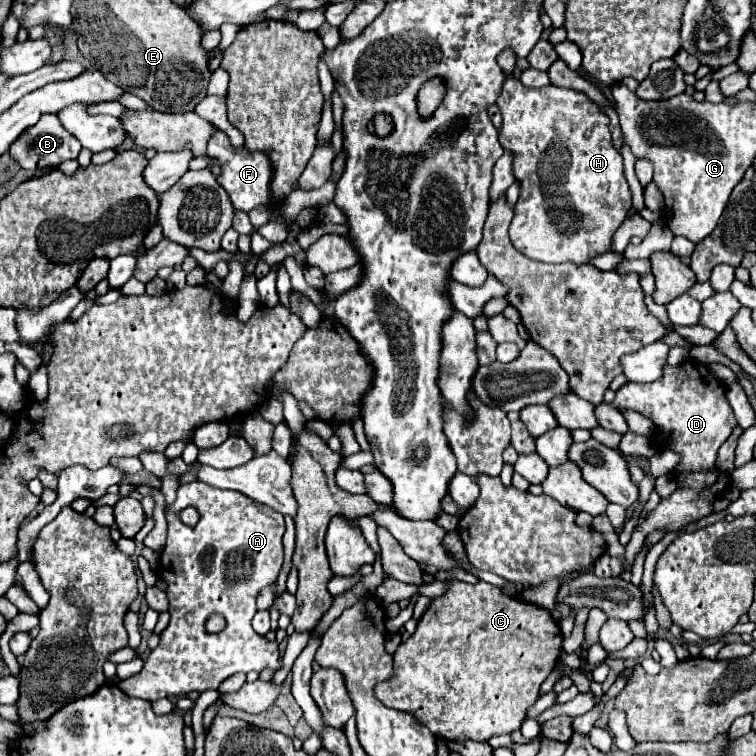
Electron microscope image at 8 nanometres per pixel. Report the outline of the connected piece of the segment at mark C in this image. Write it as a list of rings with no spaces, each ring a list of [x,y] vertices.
[[[448,579],[444,595],[432,599],[428,611],[418,621],[416,633],[406,643],[400,643],[400,647],[396,649],[396,653],[394,653],[396,677],[390,679],[388,683],[380,683],[376,687],[376,697],[392,709],[414,713],[420,719],[420,723],[424,723],[436,737],[446,739],[446,741],[468,741],[468,739],[470,741],[488,741],[494,735],[504,735],[504,733],[510,735],[510,733],[520,729],[520,725],[526,721],[526,711],[540,697],[540,685],[550,675],[550,671],[554,669],[554,665],[558,661],[560,645],[562,645],[560,627],[554,623],[552,615],[546,609],[532,605],[532,603],[526,603],[526,601],[516,599],[516,597],[508,597],[506,593],[502,593],[502,589],[498,589],[490,583],[484,583],[484,581],[478,581],[478,583],[472,585],[472,583],[464,583],[464,581],[458,581],[458,579]]]

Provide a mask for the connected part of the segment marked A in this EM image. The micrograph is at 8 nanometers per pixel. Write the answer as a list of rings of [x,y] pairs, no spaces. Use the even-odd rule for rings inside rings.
[[[192,481],[188,485],[178,487],[176,501],[170,505],[168,513],[168,541],[160,555],[160,579],[168,583],[168,601],[170,601],[170,623],[160,635],[158,647],[148,655],[142,671],[126,681],[120,681],[118,687],[130,695],[146,701],[156,701],[170,695],[186,695],[190,691],[208,691],[218,689],[218,685],[234,673],[262,671],[264,667],[280,669],[280,653],[278,643],[268,643],[262,635],[254,633],[252,617],[256,609],[256,595],[262,587],[276,581],[282,569],[282,535],[284,535],[284,517],[262,505],[254,499],[246,497],[238,491],[224,491],[204,485],[200,481]],[[184,507],[194,507],[200,513],[200,521],[196,527],[188,527],[178,521],[176,513]],[[210,615],[222,615],[226,619],[226,627],[220,633],[208,633],[206,621]]]

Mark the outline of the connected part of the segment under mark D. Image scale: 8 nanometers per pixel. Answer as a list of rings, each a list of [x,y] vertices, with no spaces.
[[[686,361],[680,367],[666,365],[664,375],[652,383],[626,383],[622,389],[616,391],[612,407],[620,411],[632,409],[648,417],[652,423],[658,425],[656,441],[670,443],[670,449],[682,455],[682,461],[674,469],[678,477],[678,489],[668,499],[660,501],[660,505],[642,523],[640,531],[632,533],[632,539],[626,545],[626,569],[630,569],[634,565],[636,553],[642,547],[642,541],[650,531],[660,527],[668,531],[678,531],[686,523],[712,513],[712,501],[730,483],[728,475],[720,473],[714,465],[716,453],[736,427],[736,419],[732,407],[724,397],[724,385],[712,377],[706,365],[696,365],[696,361]]]

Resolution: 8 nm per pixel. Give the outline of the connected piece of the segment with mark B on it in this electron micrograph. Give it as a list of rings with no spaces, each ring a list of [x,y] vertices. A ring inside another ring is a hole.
[[[42,115],[40,121],[20,133],[10,145],[8,155],[26,171],[36,171],[48,165],[60,165],[66,159],[76,159],[82,145],[70,135],[56,115]]]

